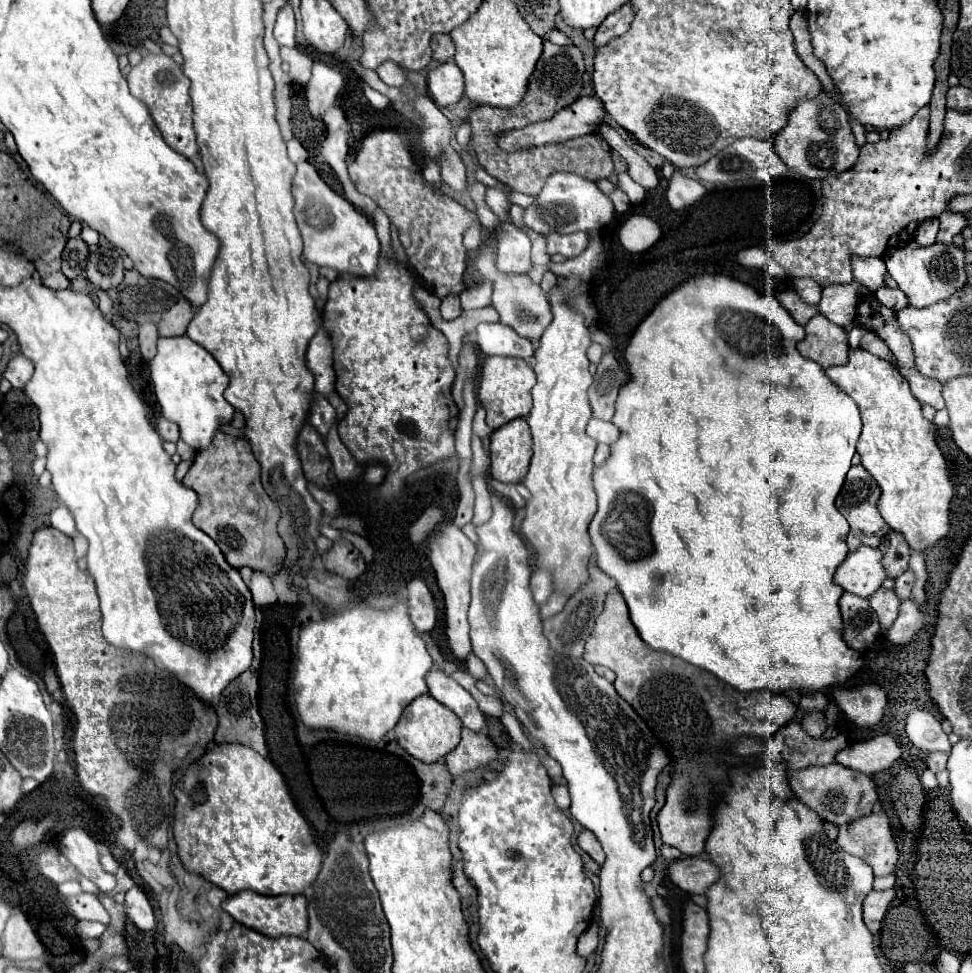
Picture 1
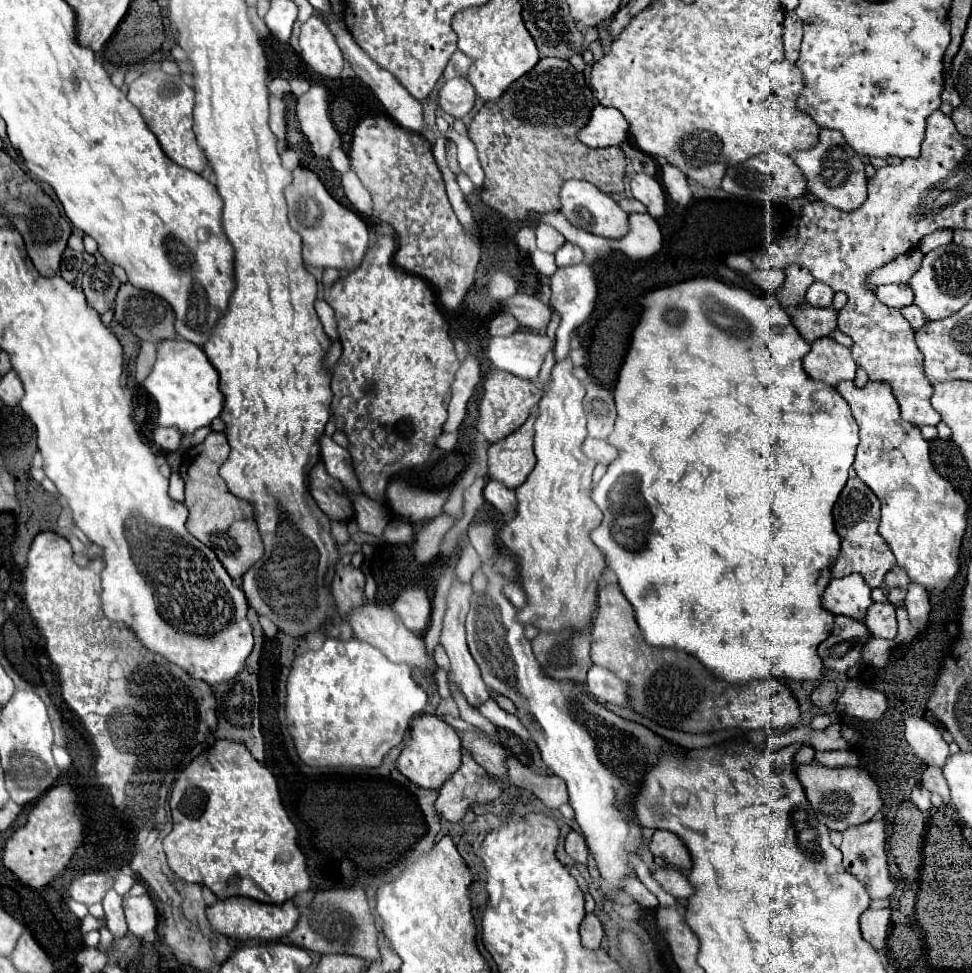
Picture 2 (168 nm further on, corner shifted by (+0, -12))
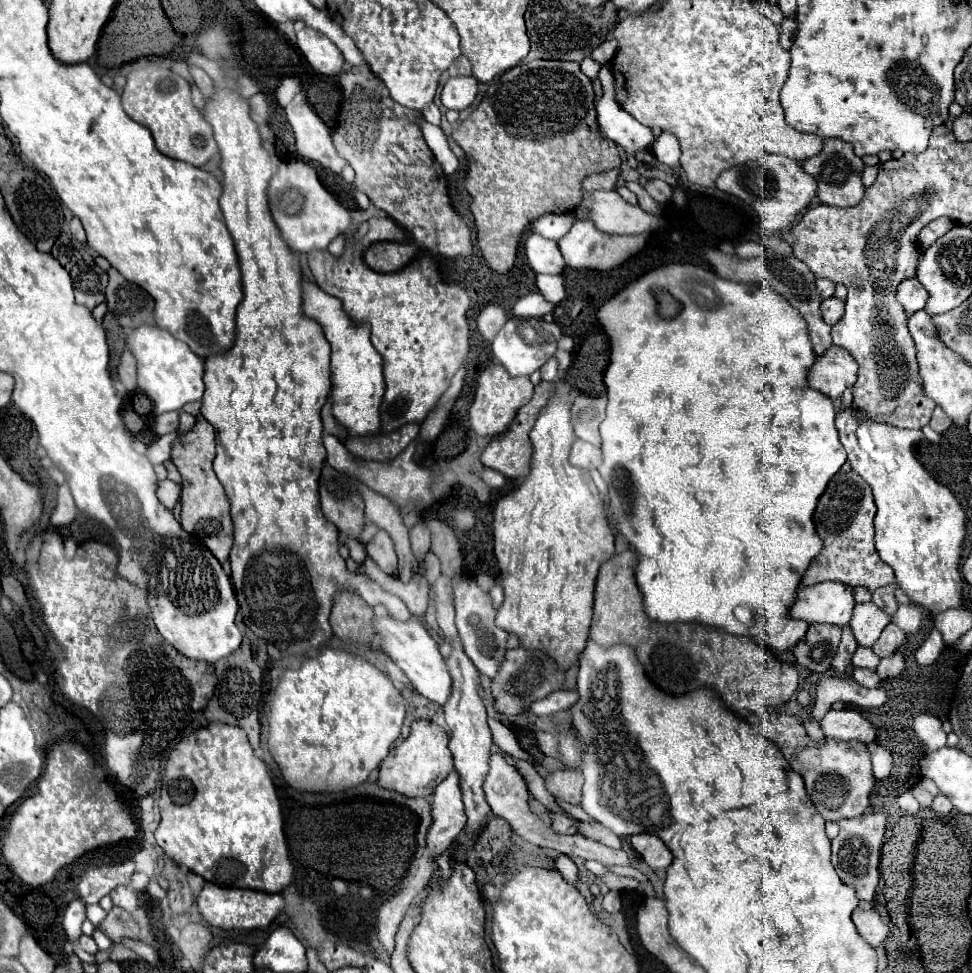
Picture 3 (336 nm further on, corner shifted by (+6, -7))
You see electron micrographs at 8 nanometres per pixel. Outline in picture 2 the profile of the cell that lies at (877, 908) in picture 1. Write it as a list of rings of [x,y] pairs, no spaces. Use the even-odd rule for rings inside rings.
[[[886,907],[886,909],[868,909],[860,917],[862,937],[878,951],[886,947],[888,929],[890,929],[890,913],[892,913],[890,907]]]

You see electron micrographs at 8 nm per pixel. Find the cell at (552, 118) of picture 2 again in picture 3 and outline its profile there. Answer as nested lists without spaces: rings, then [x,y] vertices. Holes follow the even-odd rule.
[[[532,60],[510,68],[488,86],[480,106],[454,128],[452,138],[464,150],[468,164],[474,160],[474,172],[468,168],[464,184],[472,196],[470,210],[476,220],[478,248],[496,272],[506,272],[514,264],[520,234],[528,224],[544,214],[574,212],[580,200],[580,182],[594,172],[620,166],[616,144],[600,136],[600,126],[596,124],[592,80],[582,74],[576,62]]]

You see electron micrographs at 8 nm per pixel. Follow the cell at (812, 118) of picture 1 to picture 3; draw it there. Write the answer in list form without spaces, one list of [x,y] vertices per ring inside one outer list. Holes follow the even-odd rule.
[[[826,140],[824,150],[814,158],[804,160],[802,168],[818,182],[818,198],[822,204],[848,208],[848,206],[856,206],[864,196],[864,184],[862,184],[864,162],[862,162],[862,158],[858,158],[854,154],[852,144],[848,144],[848,142]]]

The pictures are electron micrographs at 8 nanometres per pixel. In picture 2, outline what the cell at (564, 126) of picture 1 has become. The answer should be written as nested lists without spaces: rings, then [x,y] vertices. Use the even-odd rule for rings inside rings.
[[[594,105],[588,123],[578,131],[578,141],[588,147],[620,145],[628,137],[628,123],[618,109]]]

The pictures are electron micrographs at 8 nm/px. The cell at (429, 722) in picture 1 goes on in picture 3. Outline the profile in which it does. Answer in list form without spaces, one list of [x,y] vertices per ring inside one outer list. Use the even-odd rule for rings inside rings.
[[[416,720],[412,722],[412,730],[410,736],[392,750],[392,754],[388,754],[382,764],[380,764],[380,772],[378,772],[378,784],[382,788],[392,788],[392,792],[400,792],[402,796],[430,796],[434,794],[436,786],[454,770],[454,762],[452,762],[452,754],[448,750],[448,734],[426,720]]]

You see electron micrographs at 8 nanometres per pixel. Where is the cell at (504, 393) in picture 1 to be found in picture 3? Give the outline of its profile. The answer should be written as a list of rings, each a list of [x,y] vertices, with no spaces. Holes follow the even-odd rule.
[[[500,364],[488,366],[478,376],[474,402],[472,402],[470,410],[468,410],[470,428],[478,436],[498,436],[498,434],[502,434],[508,428],[508,424],[514,420],[516,412],[532,398],[532,392],[534,392],[534,384],[530,382],[528,376],[512,378],[512,376],[508,376],[508,372]]]

